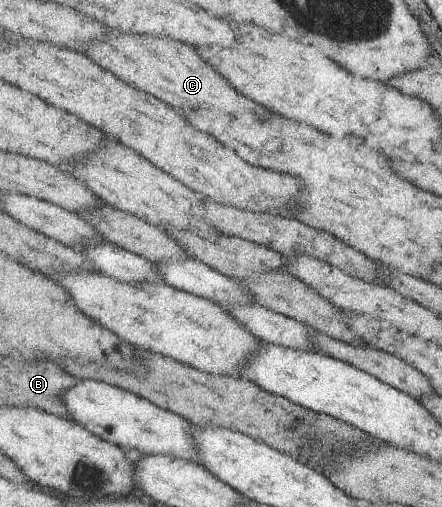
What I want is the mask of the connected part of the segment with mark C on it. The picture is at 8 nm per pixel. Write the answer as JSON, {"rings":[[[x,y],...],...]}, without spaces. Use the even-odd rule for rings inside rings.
{"rings":[[[108,35],[102,43],[92,43],[86,53],[104,69],[116,73],[122,81],[148,91],[150,95],[166,101],[172,107],[192,107],[192,109],[216,109],[222,115],[252,115],[266,113],[262,105],[256,105],[248,97],[240,95],[224,77],[214,71],[194,47],[174,41],[170,37],[152,37],[152,35]]]}

